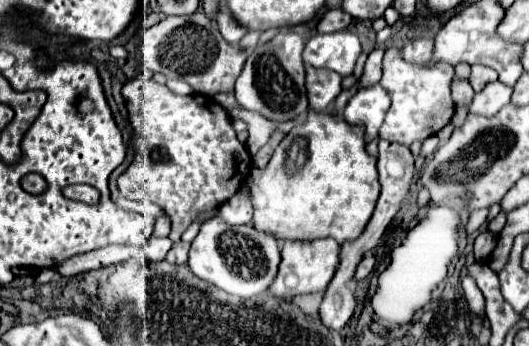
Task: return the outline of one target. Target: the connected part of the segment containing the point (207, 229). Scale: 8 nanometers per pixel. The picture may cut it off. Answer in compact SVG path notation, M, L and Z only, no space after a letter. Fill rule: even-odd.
M211 218L201 224L189 250L189 268L201 280L241 298L253 298L269 290L279 270L281 250L273 234L263 234L253 226L231 226L223 218Z

